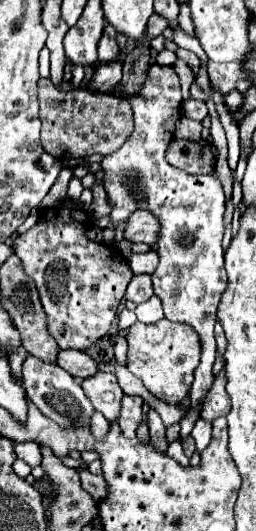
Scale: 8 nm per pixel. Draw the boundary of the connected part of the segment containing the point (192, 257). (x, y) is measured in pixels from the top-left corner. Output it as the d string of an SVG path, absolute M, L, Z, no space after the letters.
M151 64L148 77L143 90L128 98L135 116L135 130L129 136L127 142L113 152L113 156L105 156L101 162L101 168L105 172L103 186L107 190L109 202L119 208L137 210L137 208L149 208L159 220L161 220L161 240L159 240L159 266L151 274L153 278L153 290L155 296L161 298L165 318L171 322L185 322L193 328L197 328L201 336L201 364L195 372L195 382L191 386L191 410L199 410L203 398L207 396L211 384L213 384L213 362L215 362L215 336L213 326L217 320L217 304L221 294L227 288L227 276L223 266L223 214L225 214L225 194L221 188L221 182L215 176L191 176L187 172L181 172L179 168L173 168L165 160L165 146L173 138L175 122L181 116L181 86L179 78L172 66Z

